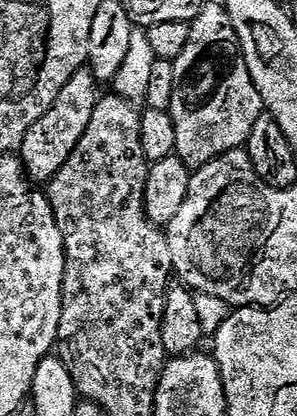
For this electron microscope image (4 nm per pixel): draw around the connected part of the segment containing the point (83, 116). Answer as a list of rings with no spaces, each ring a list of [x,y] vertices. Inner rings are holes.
[[[87,67],[80,69],[72,76],[70,83],[62,87],[62,95],[58,95],[56,106],[46,111],[46,115],[42,115],[42,119],[38,119],[34,127],[30,127],[24,142],[20,144],[18,156],[24,166],[25,174],[33,182],[51,181],[55,173],[66,163],[66,159],[70,159],[82,135],[86,135],[86,127],[90,127],[90,119],[94,115],[94,107],[98,100],[96,89],[98,82],[92,77],[92,70]]]

